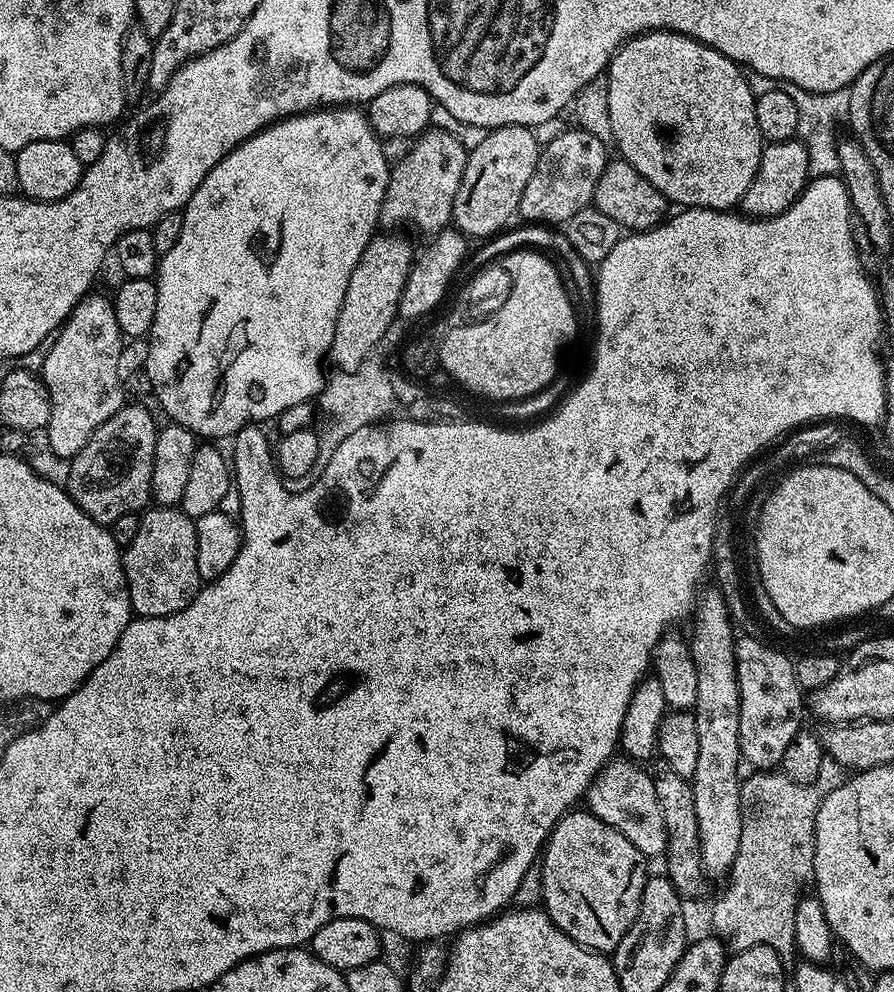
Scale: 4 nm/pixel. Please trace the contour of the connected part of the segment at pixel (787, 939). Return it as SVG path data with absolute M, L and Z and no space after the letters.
M825 759L822 770L813 784L790 782L780 770L756 770L753 776L745 775L740 785L741 805L753 808L756 813L744 822L742 842L732 863L728 889L720 896L720 901L712 908L712 928L719 939L732 952L741 952L750 946L765 944L785 958L797 955L796 908L805 891L804 883L814 877L814 846L816 845L816 819L823 800L845 779L845 769L830 759Z

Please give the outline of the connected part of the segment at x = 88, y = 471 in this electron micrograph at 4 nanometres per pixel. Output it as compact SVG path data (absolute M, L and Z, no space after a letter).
M125 403L94 430L90 442L86 442L79 454L70 460L72 469L66 485L68 497L87 516L94 518L94 522L105 526L122 518L122 514L139 513L150 504L158 423L140 404L143 403Z

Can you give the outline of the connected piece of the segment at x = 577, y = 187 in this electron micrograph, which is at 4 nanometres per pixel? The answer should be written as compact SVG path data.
M572 126L558 133L548 144L540 149L540 157L534 166L534 174L530 174L530 182L526 182L526 190L522 190L519 219L524 222L535 222L540 226L562 226L578 210L589 207L592 204L592 195L598 186L598 178L602 178L602 170L607 166L610 159L609 149L594 134L583 132L578 126Z

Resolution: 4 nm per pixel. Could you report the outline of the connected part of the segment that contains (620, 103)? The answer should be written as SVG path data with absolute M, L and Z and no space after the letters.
M657 30L655 32L642 32L638 36L633 36L630 40L625 40L608 63L607 76L606 87L608 90L608 113L610 114L612 144L614 148L620 151L617 153L625 162L634 166L634 170L638 170L638 174L642 174L642 178L646 178L646 182L655 186L673 205L680 204L676 206L714 208L717 210L728 210L739 205L750 186L750 182L754 182L754 174L758 170L758 162L764 149L762 137L758 130L756 97L753 96L750 86L747 85L741 65L737 64L735 60L726 58L718 50L682 35L681 32Z

